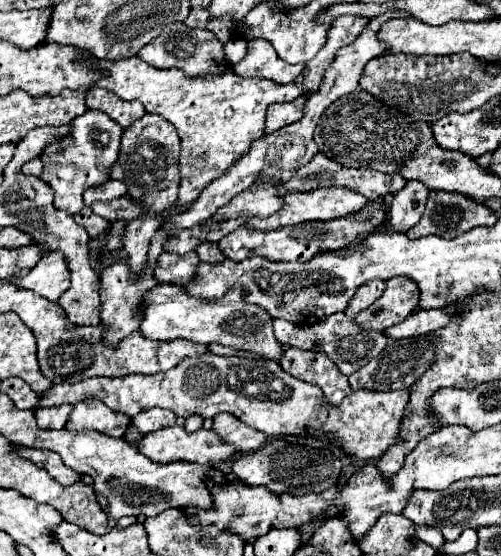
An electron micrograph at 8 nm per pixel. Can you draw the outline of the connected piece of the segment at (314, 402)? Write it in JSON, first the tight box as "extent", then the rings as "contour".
{"extent":[38,355,410,459],"contour":[[[196,355],[188,357],[182,363],[178,363],[170,371],[160,371],[154,375],[128,375],[128,377],[92,377],[84,379],[78,383],[64,383],[64,385],[52,385],[48,393],[40,395],[40,405],[38,407],[56,407],[56,405],[76,405],[80,399],[100,399],[106,403],[110,409],[128,415],[130,419],[138,415],[140,411],[152,409],[152,407],[162,407],[174,411],[178,417],[190,417],[190,415],[200,415],[200,417],[214,417],[216,413],[232,413],[246,425],[252,425],[266,433],[268,437],[278,437],[278,435],[304,435],[304,429],[316,429],[324,435],[328,435],[334,445],[338,445],[346,455],[358,457],[358,459],[380,459],[390,445],[396,443],[398,429],[400,429],[400,419],[404,413],[404,407],[408,405],[410,391],[400,389],[400,391],[390,391],[390,393],[376,393],[376,391],[352,391],[340,407],[328,405],[324,399],[324,393],[320,387],[300,381],[280,369],[276,361],[256,361],[256,359],[246,359],[246,357],[218,357],[218,355]]]}

